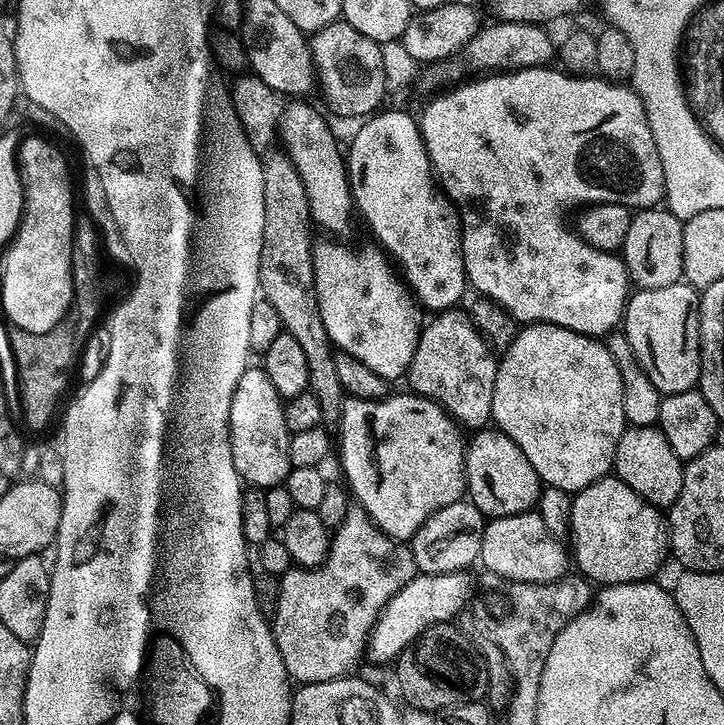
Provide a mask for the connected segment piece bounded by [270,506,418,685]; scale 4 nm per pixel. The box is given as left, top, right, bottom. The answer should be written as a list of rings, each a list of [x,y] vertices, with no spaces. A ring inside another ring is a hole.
[[[356,506],[351,509],[348,518],[345,519],[344,524],[335,529],[332,536],[332,549],[328,552],[328,557],[316,568],[301,568],[293,566],[280,577],[280,593],[278,594],[278,602],[274,606],[276,617],[271,617],[270,623],[272,626],[272,633],[276,639],[278,650],[282,654],[282,662],[286,666],[288,675],[292,677],[297,685],[313,684],[314,682],[330,682],[336,680],[340,676],[349,675],[353,671],[352,668],[360,660],[360,655],[363,657],[366,652],[366,645],[369,636],[372,634],[372,627],[376,625],[376,619],[380,616],[380,611],[385,608],[390,602],[390,598],[394,598],[402,590],[402,586],[406,586],[418,574],[416,563],[414,562],[414,554],[411,547],[407,543],[399,540],[392,540],[385,534],[384,531],[372,522],[364,513],[364,509]]]

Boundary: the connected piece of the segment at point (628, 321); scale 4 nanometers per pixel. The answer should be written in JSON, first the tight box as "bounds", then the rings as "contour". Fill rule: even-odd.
{"bounds":[622,282,701,394],"contour":[[[687,282],[662,286],[661,288],[641,288],[629,295],[624,306],[622,331],[630,342],[638,362],[650,374],[650,382],[658,386],[662,394],[670,392],[690,392],[700,382],[700,297],[701,293]]]}

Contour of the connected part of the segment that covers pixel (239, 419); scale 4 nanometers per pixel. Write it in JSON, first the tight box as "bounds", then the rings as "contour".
{"bounds":[230,366,292,490],"contour":[[[250,366],[238,380],[238,390],[234,392],[234,402],[230,408],[230,436],[234,466],[241,481],[256,490],[281,487],[292,473],[290,462],[290,442],[292,433],[288,430],[285,401],[274,390],[274,382],[265,374],[263,367]]]}

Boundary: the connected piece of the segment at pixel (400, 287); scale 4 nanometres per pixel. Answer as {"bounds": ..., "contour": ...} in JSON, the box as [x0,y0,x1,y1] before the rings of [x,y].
{"bounds":[312,242,422,382],"contour":[[[338,242],[332,243],[336,244],[317,243],[312,249],[314,286],[318,310],[322,314],[322,326],[326,326],[326,334],[339,351],[358,358],[358,362],[370,366],[370,370],[382,374],[382,378],[389,382],[396,382],[399,376],[401,379],[407,373],[420,341],[422,319],[420,320],[418,301],[399,275],[391,276],[382,265],[367,264],[358,253],[342,248]]]}

